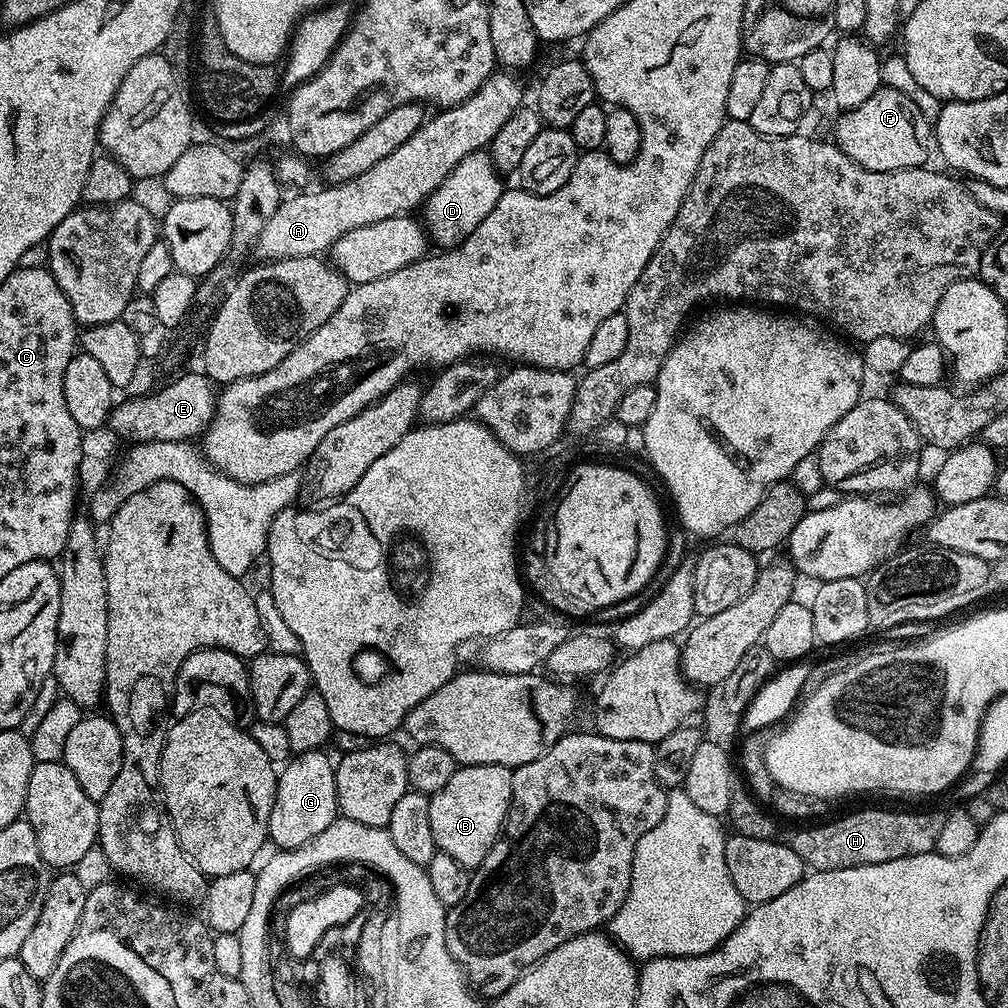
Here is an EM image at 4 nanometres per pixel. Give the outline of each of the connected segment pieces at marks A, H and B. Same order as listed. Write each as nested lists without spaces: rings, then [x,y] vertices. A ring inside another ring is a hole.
[[[508,70],[493,71],[487,82],[473,96],[466,98],[466,102],[437,111],[435,113],[437,116],[429,115],[424,125],[409,140],[402,142],[402,146],[398,146],[398,150],[394,150],[390,158],[382,158],[382,162],[366,170],[366,174],[358,174],[358,178],[350,178],[350,182],[323,186],[324,188],[318,189],[317,192],[300,190],[297,191],[300,192],[297,196],[292,196],[289,200],[288,197],[281,199],[278,210],[274,210],[270,222],[262,226],[262,234],[254,249],[255,255],[260,255],[259,259],[264,262],[320,256],[327,253],[332,244],[338,242],[338,238],[342,238],[342,234],[350,234],[350,230],[358,230],[358,226],[370,226],[370,222],[382,222],[382,218],[415,213],[428,196],[434,194],[438,186],[442,186],[450,170],[454,170],[454,166],[458,166],[458,162],[462,162],[466,154],[487,149],[506,120],[525,103],[524,84],[516,76],[519,75]]]
[[[864,808],[861,812],[840,816],[829,824],[816,822],[801,827],[804,829],[796,837],[791,837],[790,843],[798,858],[802,858],[802,862],[813,872],[846,870],[933,851],[944,818],[943,811],[891,812],[888,808]],[[812,826],[813,828],[808,828]]]
[[[473,764],[457,767],[450,782],[446,782],[442,790],[438,790],[431,796],[428,805],[430,806],[430,831],[434,834],[437,849],[450,854],[450,858],[462,862],[464,868],[475,870],[480,867],[486,854],[490,854],[494,842],[500,839],[504,821],[508,818],[508,807],[512,805],[512,769]]]

